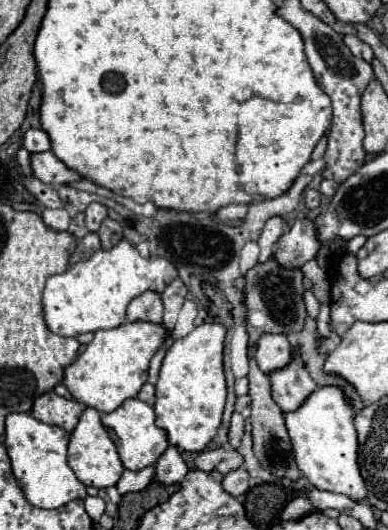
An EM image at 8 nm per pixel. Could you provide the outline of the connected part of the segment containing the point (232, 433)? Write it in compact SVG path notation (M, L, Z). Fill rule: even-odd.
M235 412L235 414L233 414L233 418L231 418L231 426L229 426L229 438L233 438L233 444L241 444L243 428L245 428L243 416Z

